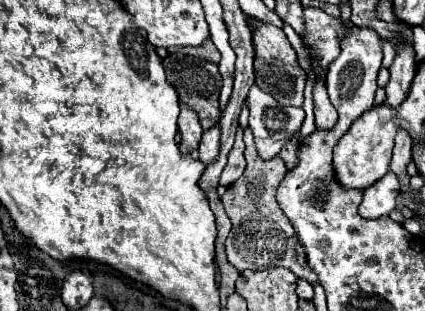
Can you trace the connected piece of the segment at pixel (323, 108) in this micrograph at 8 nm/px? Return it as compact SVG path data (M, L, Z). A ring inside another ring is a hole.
M317 79L315 89L313 89L313 101L315 101L315 123L317 129L329 131L337 123L337 111L329 103L329 95L325 91L325 79Z

